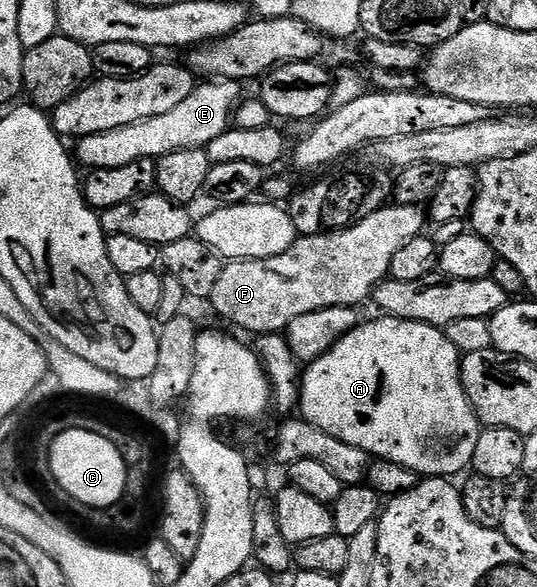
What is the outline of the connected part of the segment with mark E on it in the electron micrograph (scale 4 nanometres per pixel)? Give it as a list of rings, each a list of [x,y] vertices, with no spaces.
[[[208,79],[199,82],[188,93],[185,101],[180,101],[168,113],[160,117],[144,117],[144,121],[132,121],[132,125],[120,125],[120,129],[108,129],[104,133],[83,135],[77,140],[76,159],[83,168],[99,171],[100,169],[120,169],[131,161],[141,159],[158,160],[176,149],[206,147],[220,133],[230,130],[234,112],[244,98],[243,84],[236,79]]]

